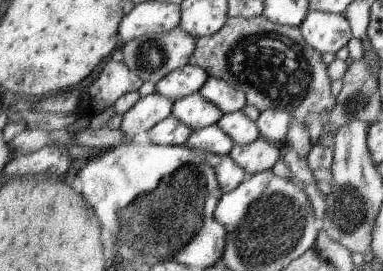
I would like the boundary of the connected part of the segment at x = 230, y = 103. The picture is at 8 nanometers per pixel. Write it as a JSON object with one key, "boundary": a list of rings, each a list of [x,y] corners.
{"boundary":[[[209,77],[199,93],[223,115],[241,111],[246,105],[246,95],[232,88],[226,80]]]}

